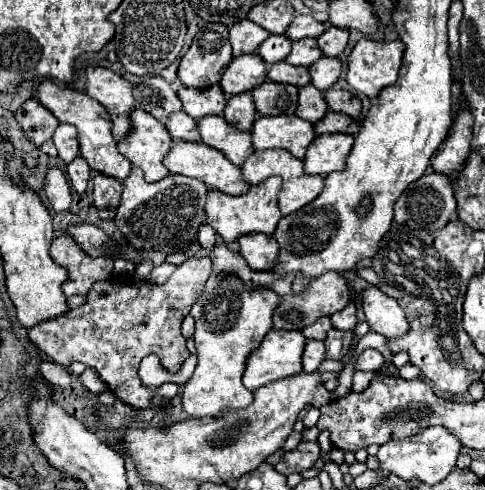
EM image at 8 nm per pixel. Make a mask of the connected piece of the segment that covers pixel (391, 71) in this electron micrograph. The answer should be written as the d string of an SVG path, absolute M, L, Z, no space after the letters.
M360 40L348 58L346 82L356 90L374 100L382 88L398 80L398 70L402 64L404 44L396 42L376 42Z

